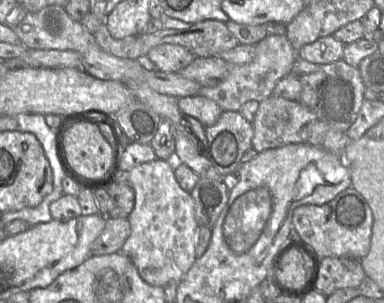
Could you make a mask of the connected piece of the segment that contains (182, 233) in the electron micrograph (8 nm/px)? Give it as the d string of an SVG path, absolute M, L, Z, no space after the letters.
M158 158L151 162L139 164L127 172L122 172L119 181L126 181L133 188L135 194L135 205L134 209L128 216L128 220L131 226L130 236L126 240L121 251L118 253L122 253L131 259L133 264L138 269L141 278L149 285L164 287L168 284L169 281L181 281L197 259L195 253L195 236L199 225L195 219L194 200L191 194L184 191L180 187L175 178L174 170L170 167L167 161Z

